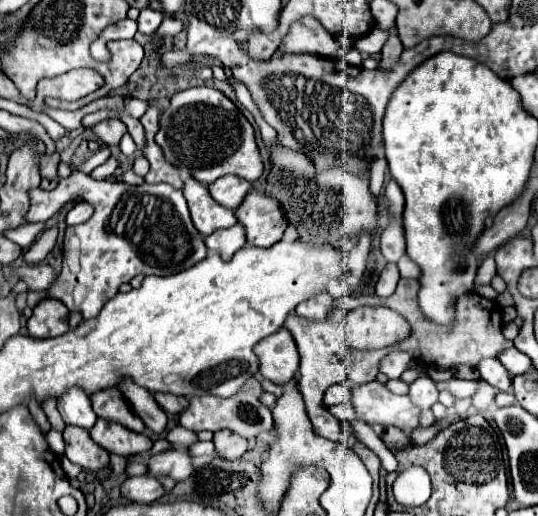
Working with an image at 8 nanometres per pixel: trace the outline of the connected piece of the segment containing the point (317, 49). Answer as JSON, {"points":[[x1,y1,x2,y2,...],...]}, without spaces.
{"points":[[303,16,291,24,289,34,279,46,279,54,295,54,299,50,299,54,334,57,338,48,338,42,319,24,319,20]]}

